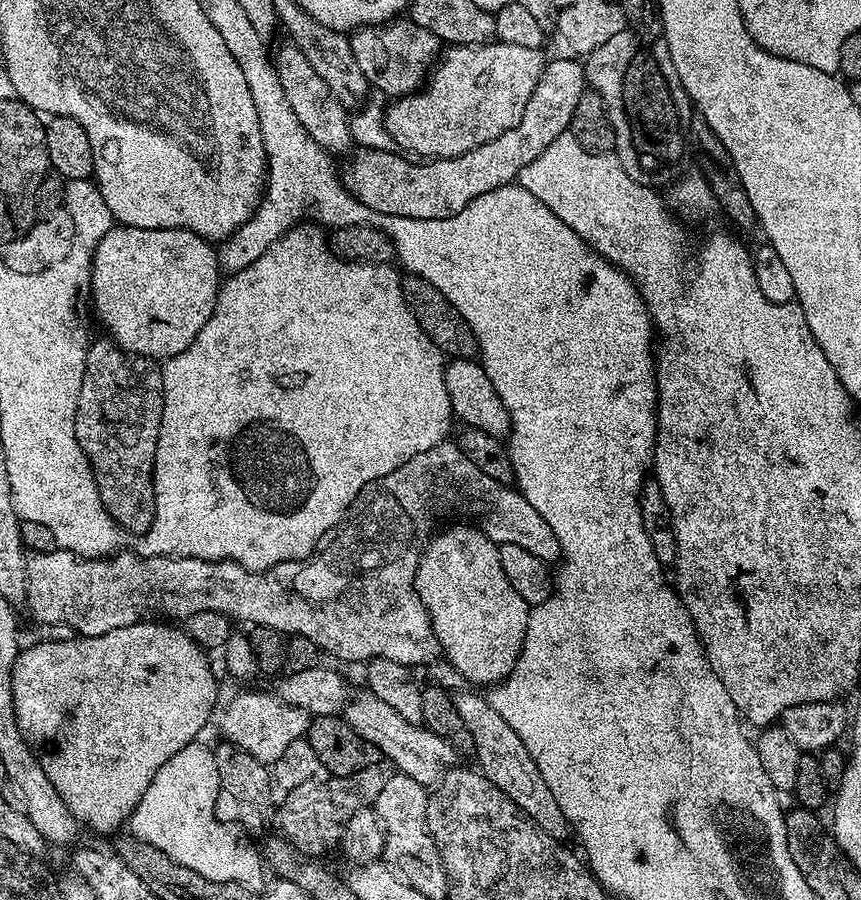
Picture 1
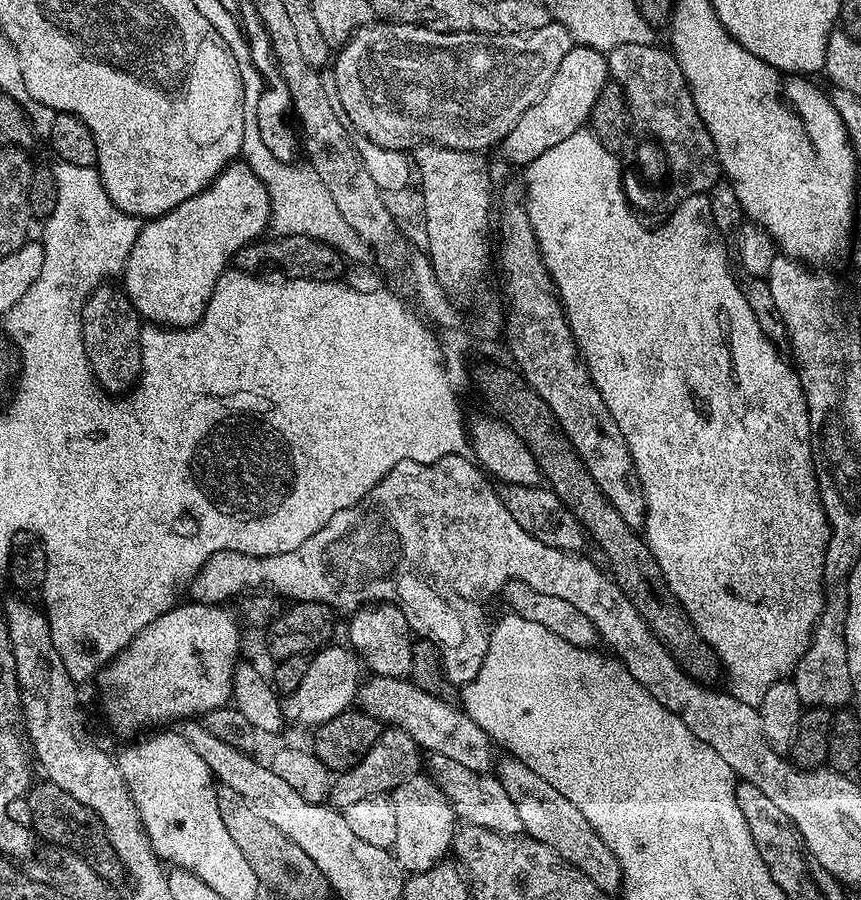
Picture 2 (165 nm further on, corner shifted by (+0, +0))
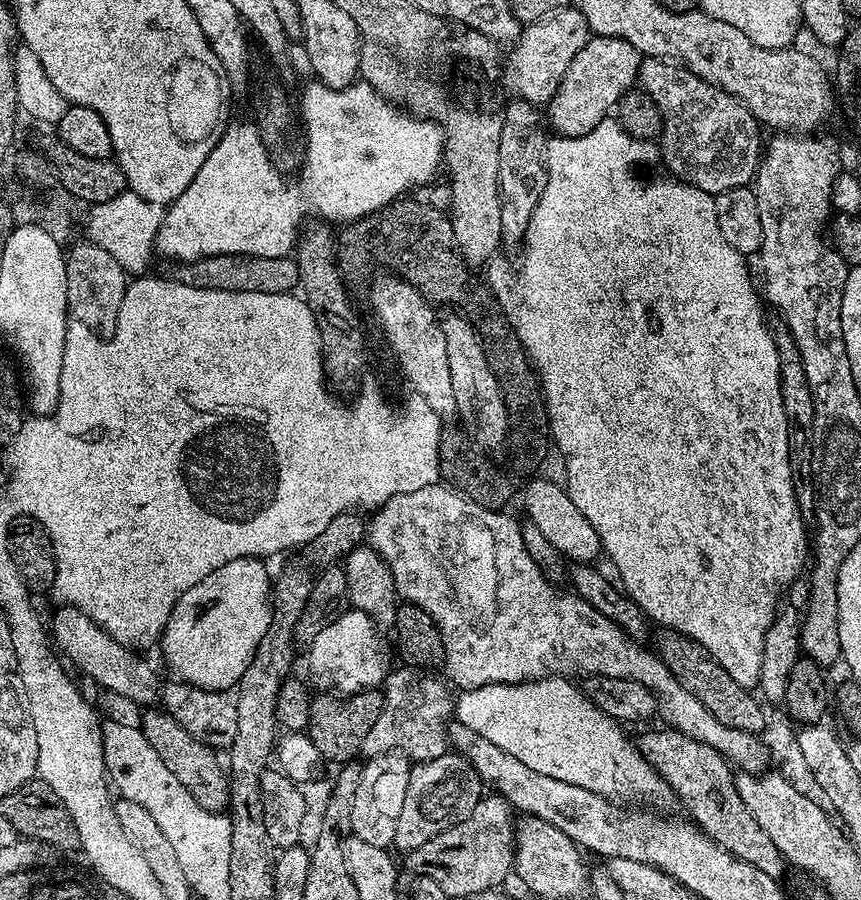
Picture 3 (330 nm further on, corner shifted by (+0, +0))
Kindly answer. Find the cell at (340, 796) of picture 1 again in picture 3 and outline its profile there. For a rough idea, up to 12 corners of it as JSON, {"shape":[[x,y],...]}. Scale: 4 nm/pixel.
{"shape":[[389,672],[360,747],[411,761],[449,751],[454,696],[438,674]]}

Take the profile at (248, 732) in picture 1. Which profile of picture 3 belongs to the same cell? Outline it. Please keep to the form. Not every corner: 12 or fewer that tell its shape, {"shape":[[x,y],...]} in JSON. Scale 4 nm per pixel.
{"shape":[[345,616],[307,649],[328,694],[379,689],[394,668],[364,616]]}

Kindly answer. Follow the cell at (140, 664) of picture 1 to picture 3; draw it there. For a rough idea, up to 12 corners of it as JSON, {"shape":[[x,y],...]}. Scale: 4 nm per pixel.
{"shape":[[263,559],[177,598],[158,641],[175,679],[240,683],[270,626]]}

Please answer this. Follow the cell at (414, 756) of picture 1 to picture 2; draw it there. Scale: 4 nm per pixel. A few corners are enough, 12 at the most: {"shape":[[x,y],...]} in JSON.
{"shape":[[427,757],[432,781],[464,824],[524,832],[495,775]]}

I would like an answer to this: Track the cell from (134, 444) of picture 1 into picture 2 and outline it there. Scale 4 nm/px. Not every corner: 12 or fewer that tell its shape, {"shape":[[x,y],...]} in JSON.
{"shape":[[112,282],[82,306],[96,381],[124,394],[140,379],[142,317]]}

